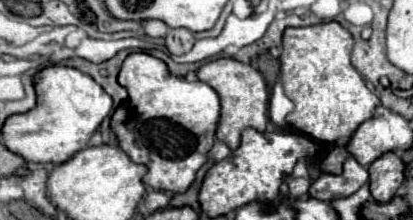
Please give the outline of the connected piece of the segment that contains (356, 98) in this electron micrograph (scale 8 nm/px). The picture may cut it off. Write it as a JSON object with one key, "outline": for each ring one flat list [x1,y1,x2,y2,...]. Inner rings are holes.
{"outline":[[336,21,310,25,310,27,288,27,284,31,280,75,286,97,294,103,294,111,288,113,286,121,300,133,308,133,314,141,332,145,326,149,324,163,320,167,326,173,342,173,342,165,348,157,346,145,360,123,372,117,374,107,380,103,378,97,366,87,366,81,350,63,352,35]]}

